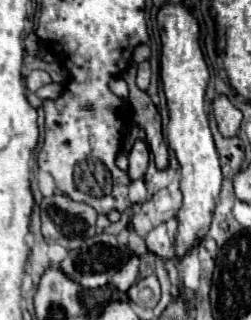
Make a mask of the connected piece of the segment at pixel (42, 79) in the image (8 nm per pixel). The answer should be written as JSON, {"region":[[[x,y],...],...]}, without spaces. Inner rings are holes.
{"region":[[[32,70],[30,74],[28,74],[28,78],[26,78],[26,88],[30,90],[30,92],[36,92],[38,88],[42,88],[42,86],[46,86],[46,84],[50,84],[52,80],[50,80],[50,76],[48,76],[48,72],[46,70]]]}

